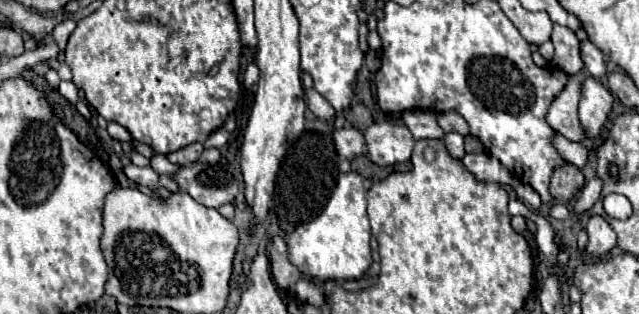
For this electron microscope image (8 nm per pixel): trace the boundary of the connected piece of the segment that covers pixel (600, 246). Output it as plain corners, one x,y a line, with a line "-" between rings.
591,216
589,218
589,226
587,226
587,234
589,234
589,242
587,248
583,252
583,262
601,258
603,254
611,252
615,248
615,232
613,228
599,216

